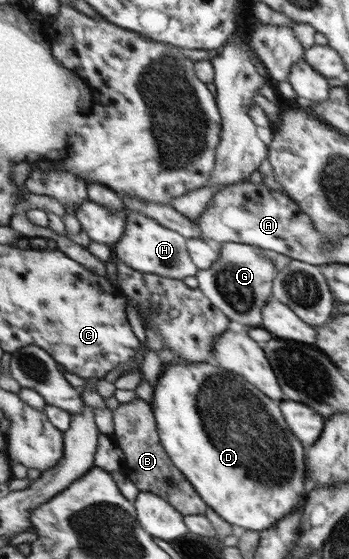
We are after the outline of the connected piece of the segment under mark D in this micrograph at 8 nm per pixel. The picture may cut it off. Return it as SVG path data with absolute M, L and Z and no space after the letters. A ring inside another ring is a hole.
M175 360L168 364L163 365L164 372L158 378L155 389L155 402L153 407L158 418L159 430L161 434L162 442L165 444L166 450L173 457L174 462L178 465L178 468L182 469L194 486L201 493L202 497L206 499L206 502L212 509L216 509L224 519L228 520L230 524L236 524L236 526L242 526L242 528L248 528L248 531L264 531L272 526L275 526L277 522L286 518L286 515L293 514L294 510L297 510L298 506L301 506L302 502L305 502L309 492L307 491L306 481L306 466L305 459L306 452L305 446L301 444L301 440L294 435L291 428L288 428L288 424L284 422L282 414L280 414L280 408L276 401L268 396L264 396L258 388L254 388L250 382L246 382L242 376L234 376L234 372L222 368L222 366L216 366L216 364L192 364L184 360ZM224 408L228 410L230 418L224 418Z

